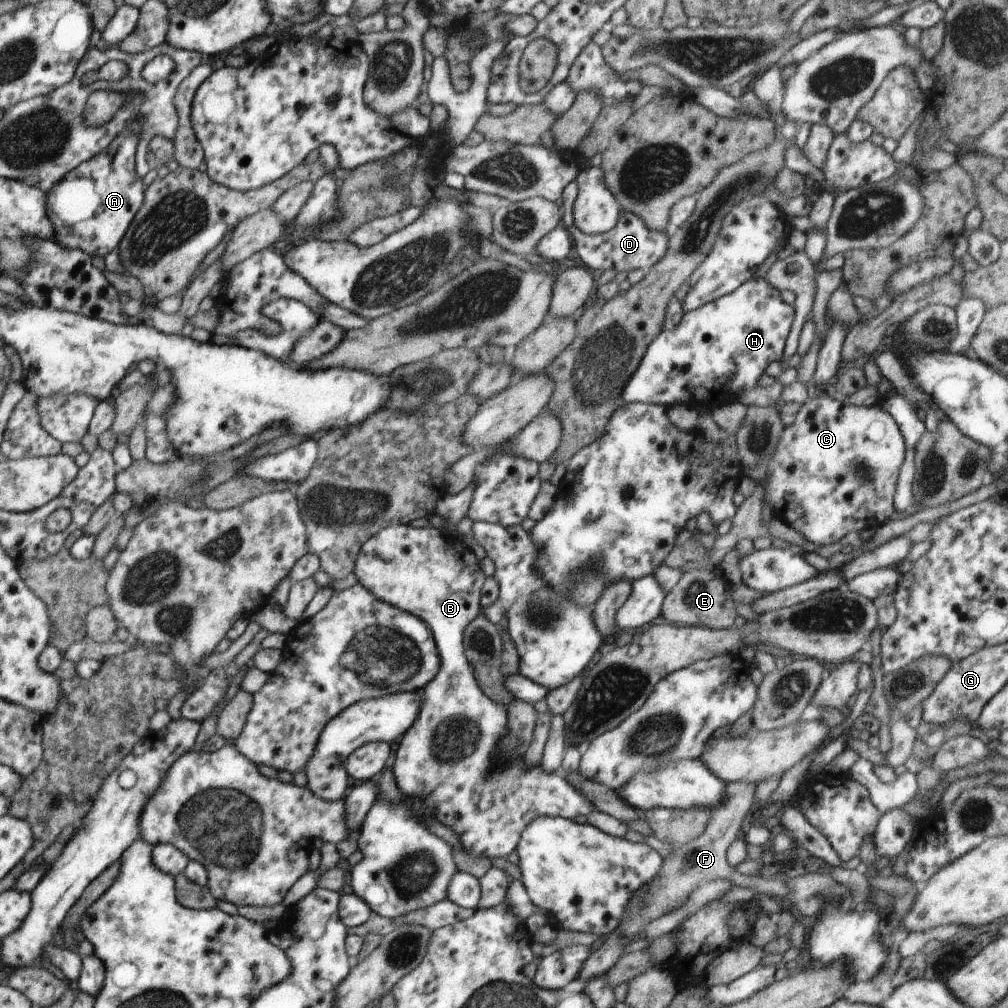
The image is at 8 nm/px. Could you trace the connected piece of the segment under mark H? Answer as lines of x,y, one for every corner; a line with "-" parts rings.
750,278
743,282
736,290
733,290
730,294
718,298
715,302
709,302
700,308
695,308
692,312
686,312
683,314
682,320
677,326
668,325
666,330
662,331
646,348
644,356
642,356
636,370
634,370
631,378
628,378
620,398
622,398
622,404
638,403
638,402
652,402
654,404
664,405
666,408
674,406
674,404
685,404
688,407
698,408
711,408
714,409
730,400
737,398
737,392
740,387
754,385
760,380
760,376
764,374
766,367
772,362
781,363
781,358
784,356
784,347
786,344
786,338
790,329
792,328
792,320
794,320
795,305
789,305
784,303
780,298
780,291
776,290
774,286
770,286
766,282
766,278

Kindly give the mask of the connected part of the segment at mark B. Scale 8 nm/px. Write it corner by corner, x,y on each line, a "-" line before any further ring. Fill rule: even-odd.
395,524
382,528
382,530
379,530
368,540
368,542
365,542
364,546
361,547
360,554
357,554
353,572
358,579
358,583
368,589
376,598
387,602
400,610
414,614
414,616
423,620
426,623
426,626
431,630
431,636
436,643
438,654
440,654
440,668
438,674
436,674
436,678
434,678
430,684
427,684
420,690
419,695
422,696
422,698
420,698
420,700
422,700
420,712
416,714
416,720
412,722
412,726
404,732
397,750
396,760
394,760
394,764
392,765
397,786
404,796
410,796
410,794
412,794
412,796
414,796
414,794
416,794
416,796
422,796
424,802
426,802
428,806
432,806
430,810
434,810
432,817
456,832
456,835
461,841
463,850
468,852
468,854
491,859
500,856
505,858
510,854
510,852
518,846
524,828
526,828
534,818
540,818
540,816
553,816
573,819
576,818
576,816
588,816
590,812
596,811
596,806
592,806
592,802
588,802
588,798
582,798
582,796
580,796
580,791
576,790
576,787
572,786
572,784
568,784
562,773
546,774
546,772
542,770
541,764
534,766
534,768
526,768
525,756
518,758
518,760
508,762
508,764
506,764
504,768
500,768
498,772
492,772
492,766
494,766
494,764
492,764
492,754
496,752
498,742
502,742
502,738
504,738
506,732
508,732
507,706
502,706
500,702
494,702
492,698
488,698
488,695
484,694
484,691
478,686
477,679
474,678
470,663
464,654
463,643
464,630
467,629
468,624
470,624
476,616
482,614
480,596
482,596
482,586
484,586
484,582
486,582
486,577
480,567
480,557
481,553
477,549
470,548
454,534
450,534
445,530
441,531
430,524
422,528

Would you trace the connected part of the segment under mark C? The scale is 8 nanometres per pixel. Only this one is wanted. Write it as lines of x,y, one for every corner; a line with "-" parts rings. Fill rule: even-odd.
829,394
806,401
796,414
794,422
784,424
774,456
766,458
754,468
743,467
743,476
755,484
765,486
764,506
771,508
774,517
779,517
792,526
808,542
822,547
838,542
849,532
881,527
894,517
894,484
906,456
904,444
900,427
892,415
878,405
843,404
839,397
832,398
-
858,466
866,470
864,476
856,472

